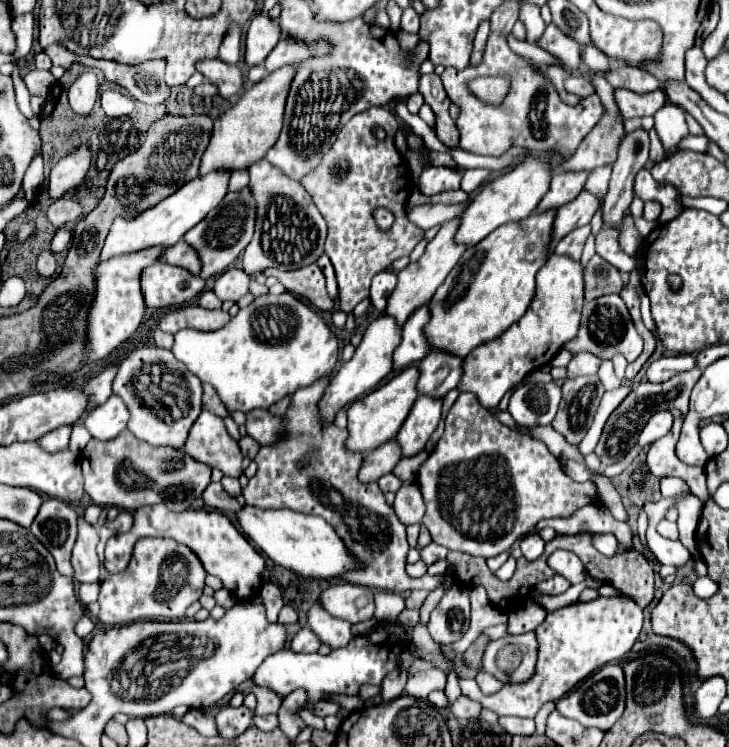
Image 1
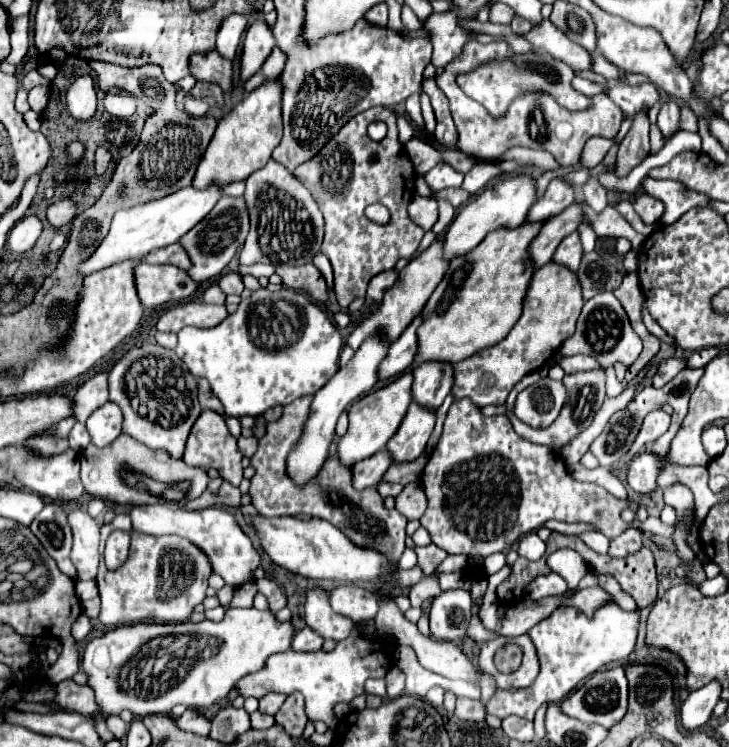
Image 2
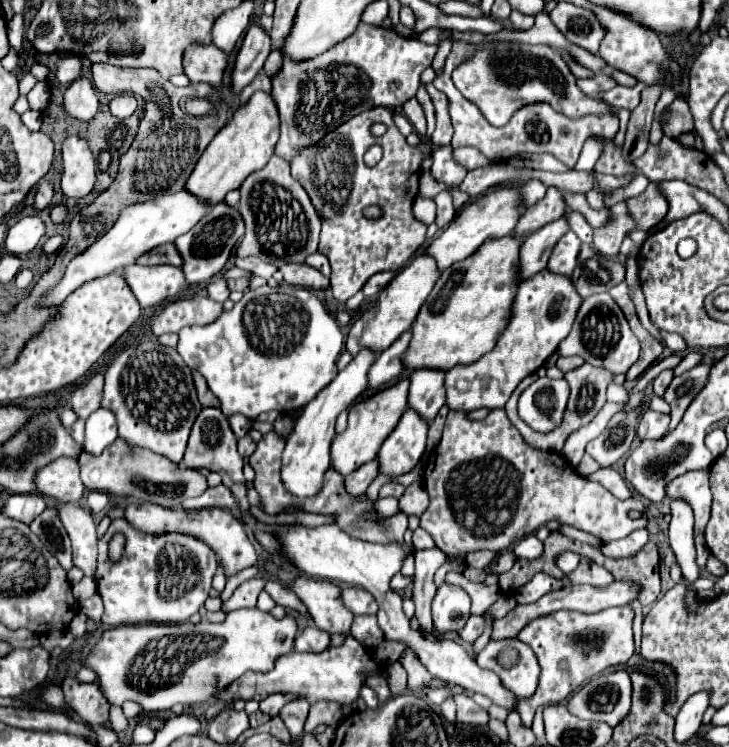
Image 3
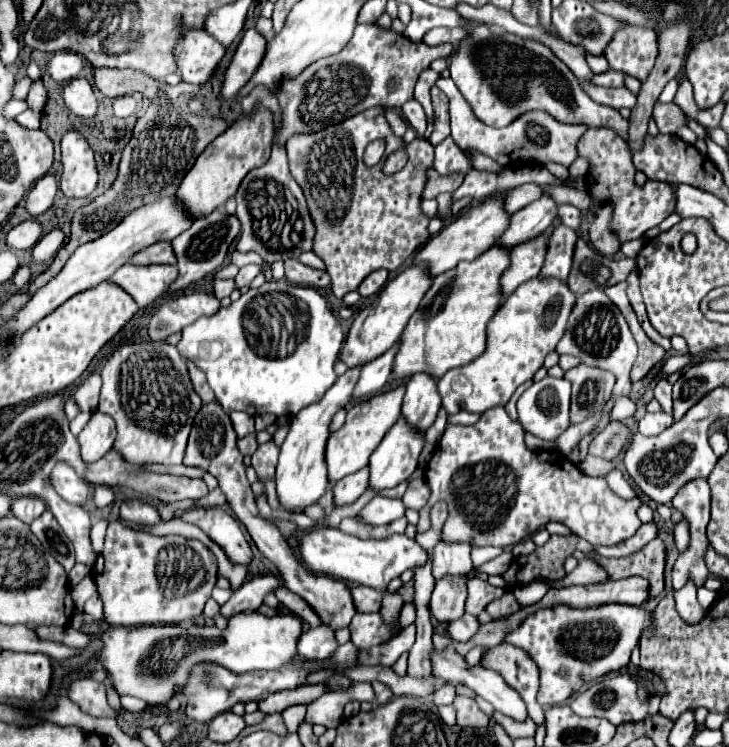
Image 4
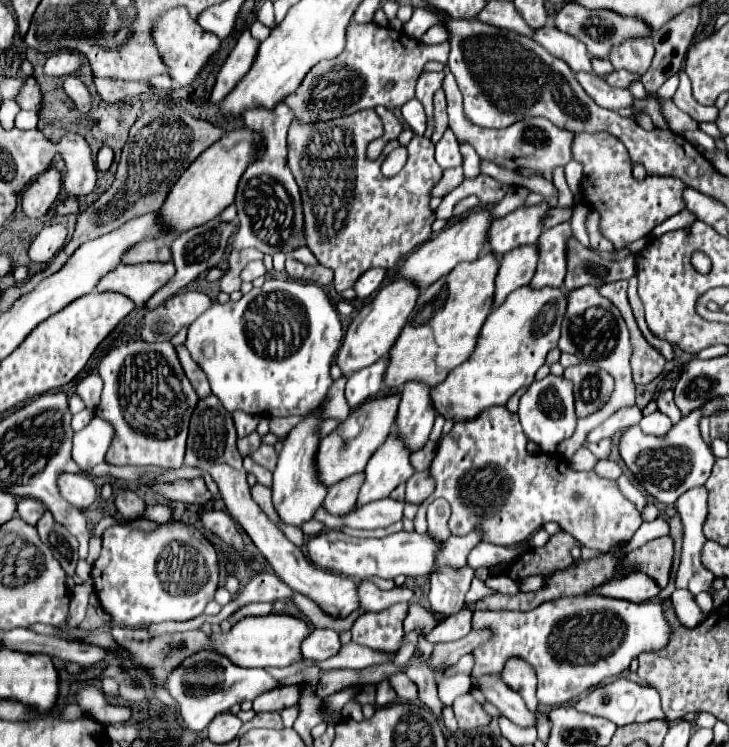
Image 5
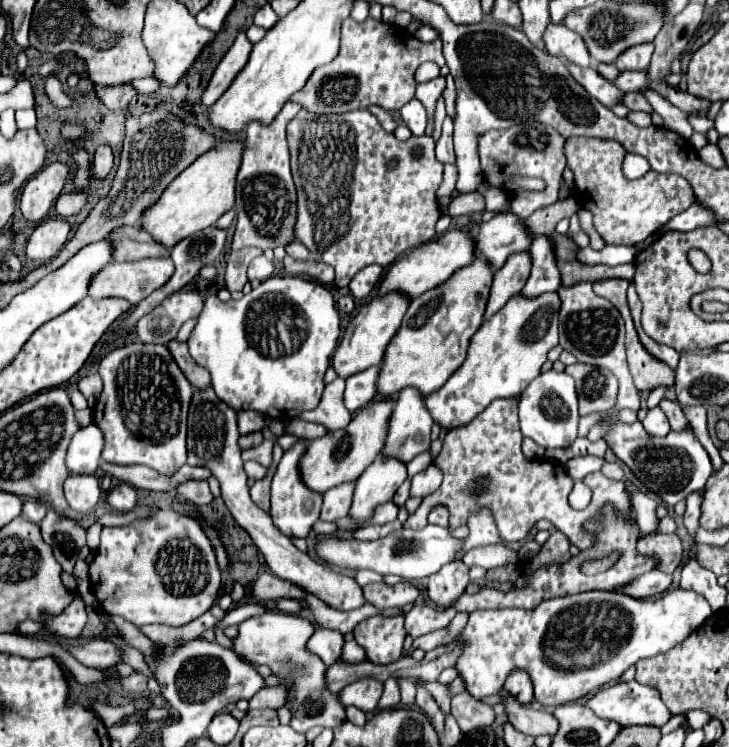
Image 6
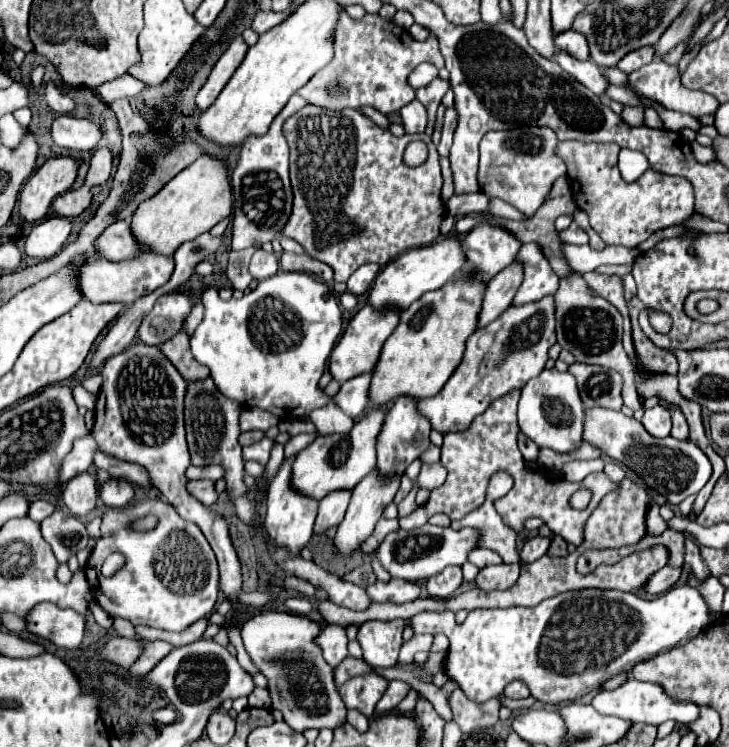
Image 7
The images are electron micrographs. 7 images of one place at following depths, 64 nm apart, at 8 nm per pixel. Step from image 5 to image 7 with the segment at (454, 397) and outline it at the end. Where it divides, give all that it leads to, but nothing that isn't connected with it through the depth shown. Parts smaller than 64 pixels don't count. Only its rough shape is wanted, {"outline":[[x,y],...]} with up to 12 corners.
{"outline":[[554,296],[512,304],[468,338],[436,396],[442,434],[538,376],[556,344]]}

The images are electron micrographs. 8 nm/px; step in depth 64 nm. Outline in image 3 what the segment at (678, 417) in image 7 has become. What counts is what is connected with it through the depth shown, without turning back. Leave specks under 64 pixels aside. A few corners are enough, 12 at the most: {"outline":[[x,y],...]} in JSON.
{"outline":[[662,370],[654,380],[654,394],[662,396],[668,388],[674,370]]}

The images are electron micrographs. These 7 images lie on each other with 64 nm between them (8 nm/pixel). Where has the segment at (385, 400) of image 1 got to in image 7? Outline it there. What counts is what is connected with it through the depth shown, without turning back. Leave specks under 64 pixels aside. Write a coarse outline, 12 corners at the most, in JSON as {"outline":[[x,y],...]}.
{"outline":[[386,408],[298,452],[292,486],[316,500],[376,466]]}

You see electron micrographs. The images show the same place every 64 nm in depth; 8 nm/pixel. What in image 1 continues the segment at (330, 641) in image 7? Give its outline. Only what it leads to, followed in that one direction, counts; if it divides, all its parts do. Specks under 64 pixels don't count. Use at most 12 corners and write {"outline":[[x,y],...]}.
{"outline":[[302,628],[290,642],[292,652],[310,654],[320,648],[318,636]]}

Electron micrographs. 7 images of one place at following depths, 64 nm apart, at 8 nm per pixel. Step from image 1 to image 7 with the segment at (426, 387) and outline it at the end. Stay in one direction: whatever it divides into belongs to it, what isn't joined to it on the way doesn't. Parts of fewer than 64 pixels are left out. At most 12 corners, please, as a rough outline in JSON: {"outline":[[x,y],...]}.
{"outline":[[400,396],[378,436],[382,474],[404,474],[430,446],[430,422]]}

